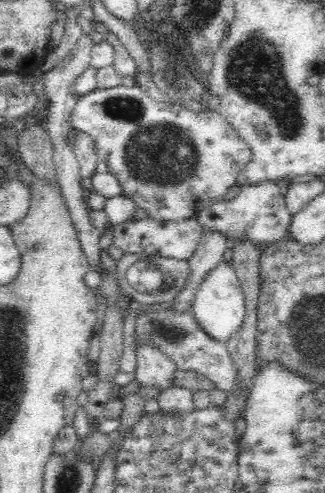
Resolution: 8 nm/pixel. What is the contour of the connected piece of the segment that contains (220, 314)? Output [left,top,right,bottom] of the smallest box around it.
[192,261,246,346]

